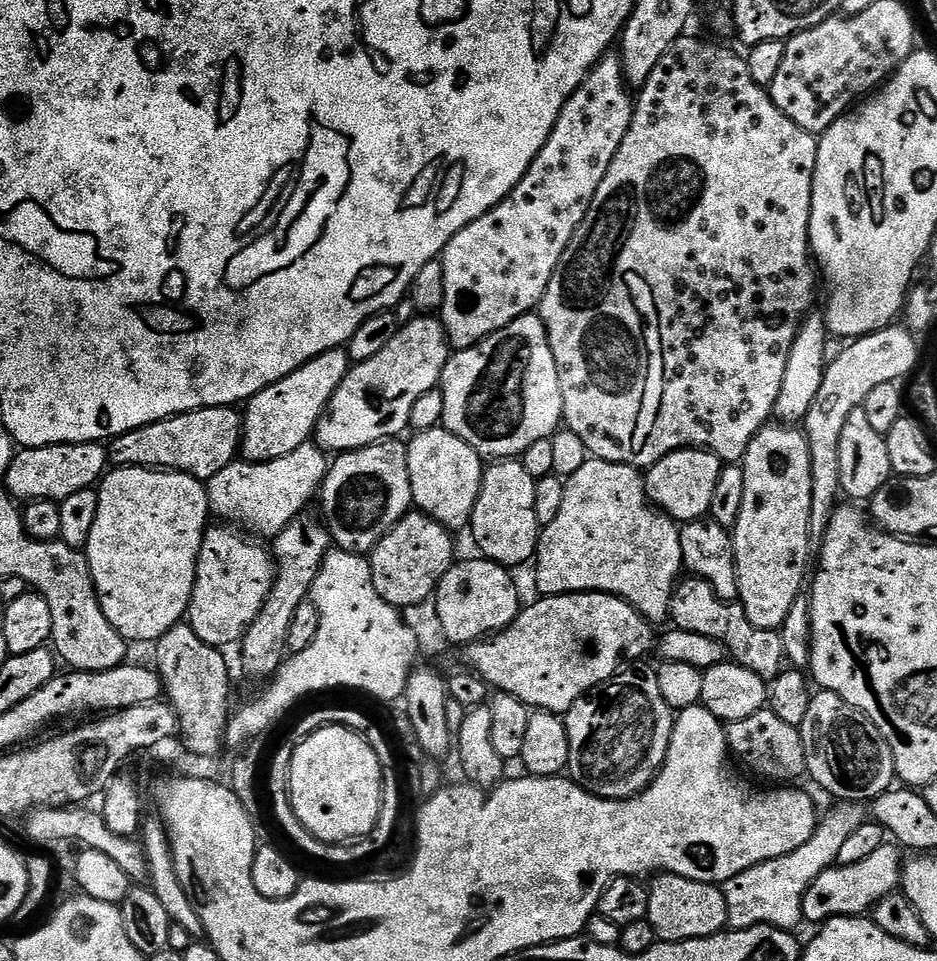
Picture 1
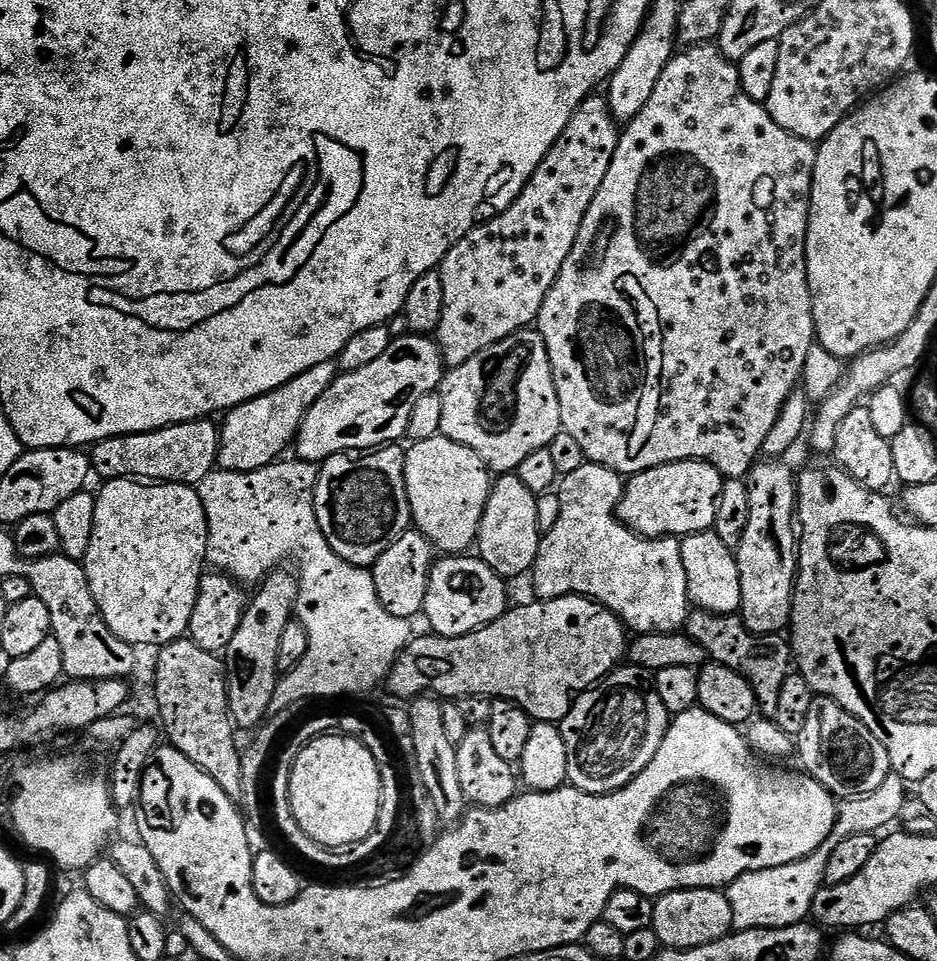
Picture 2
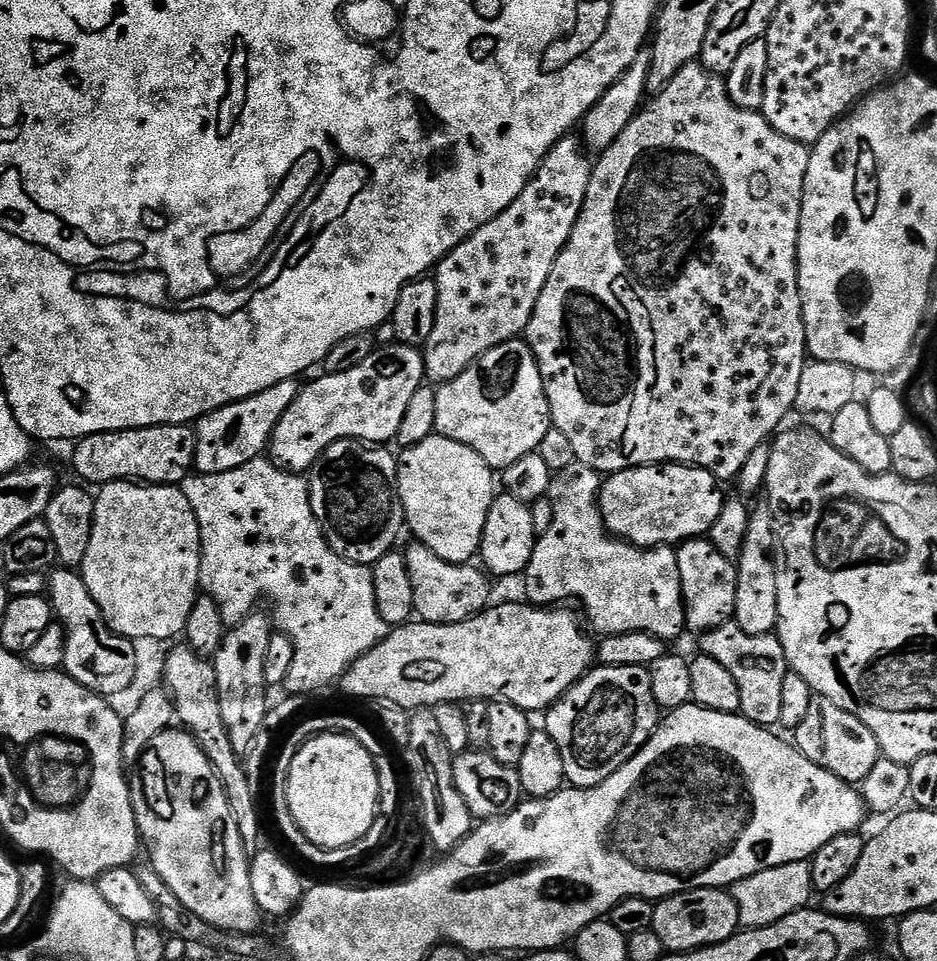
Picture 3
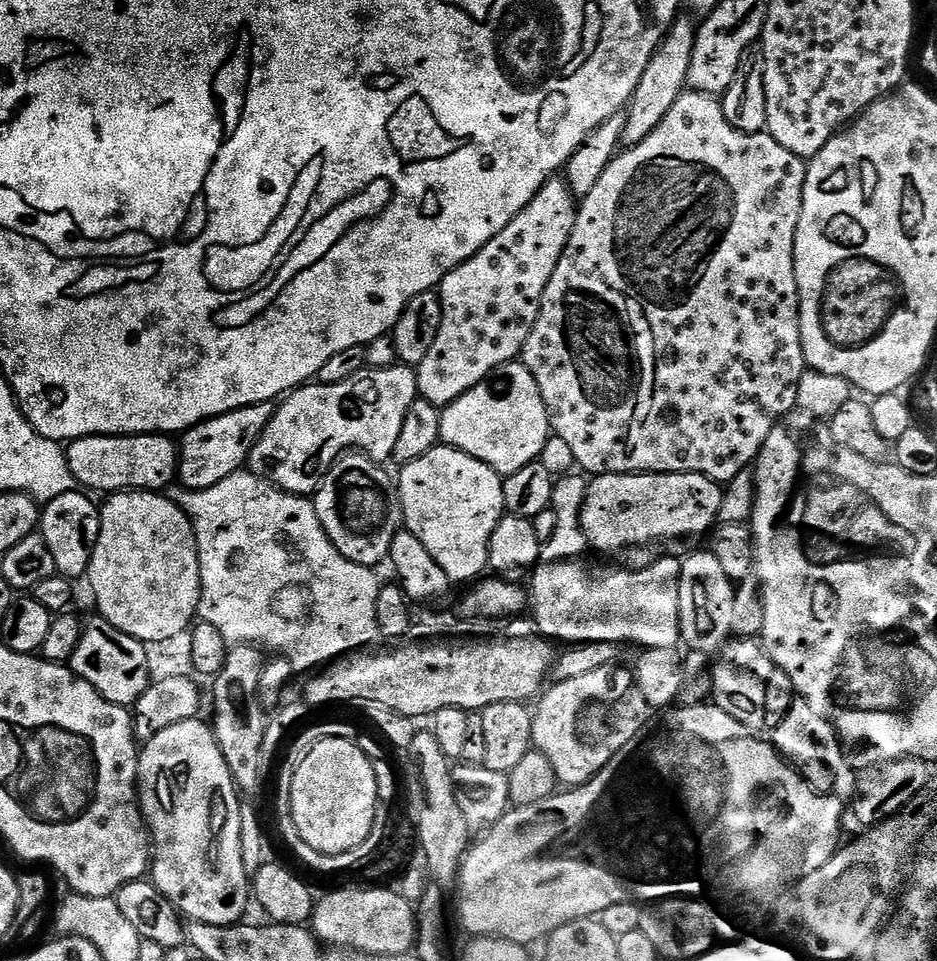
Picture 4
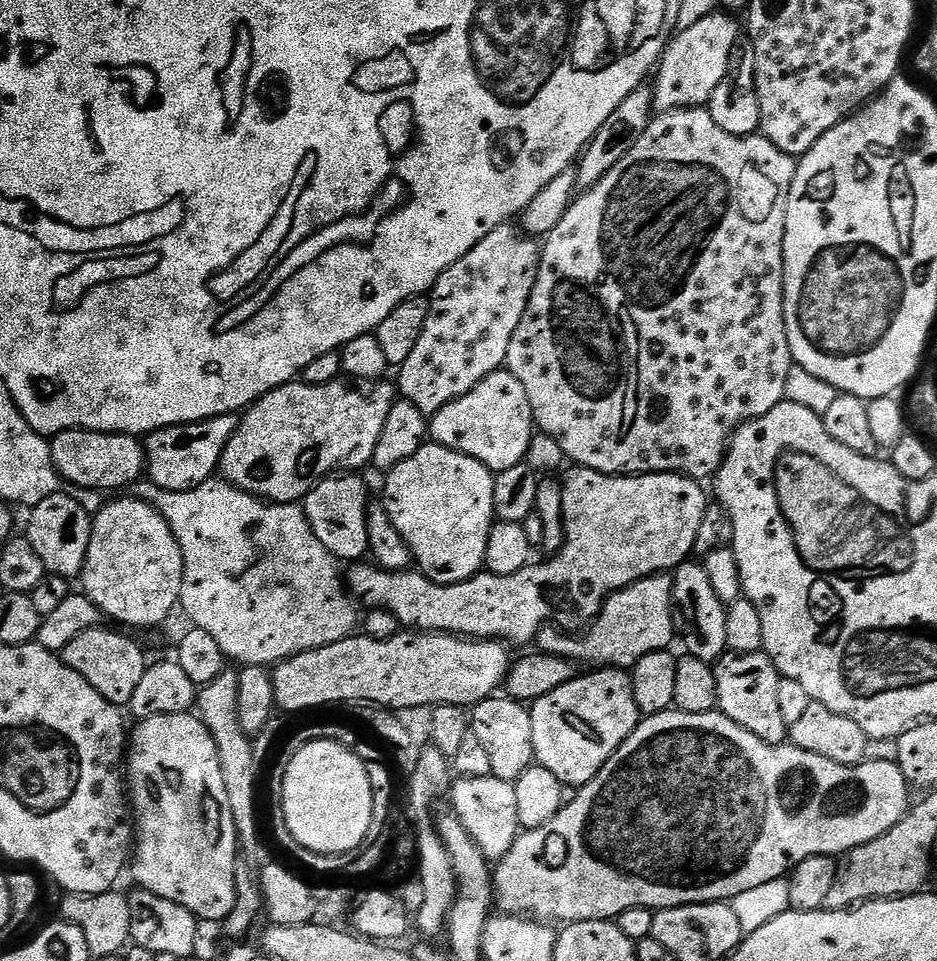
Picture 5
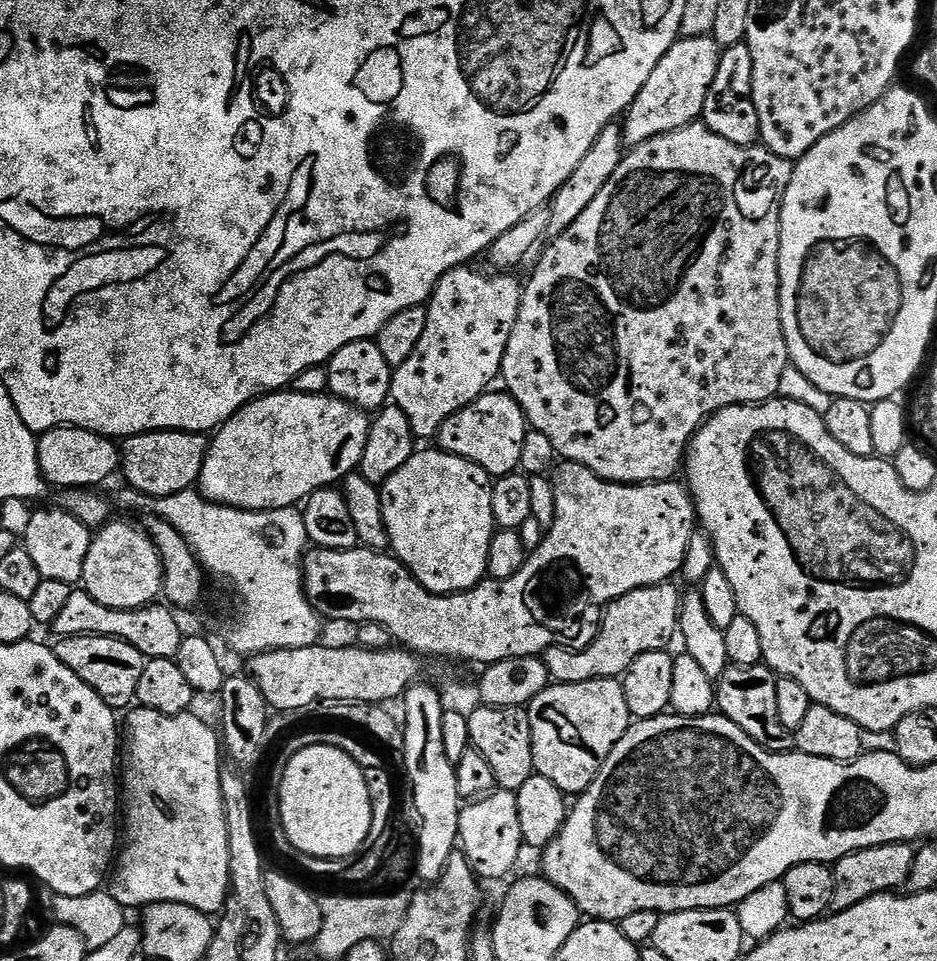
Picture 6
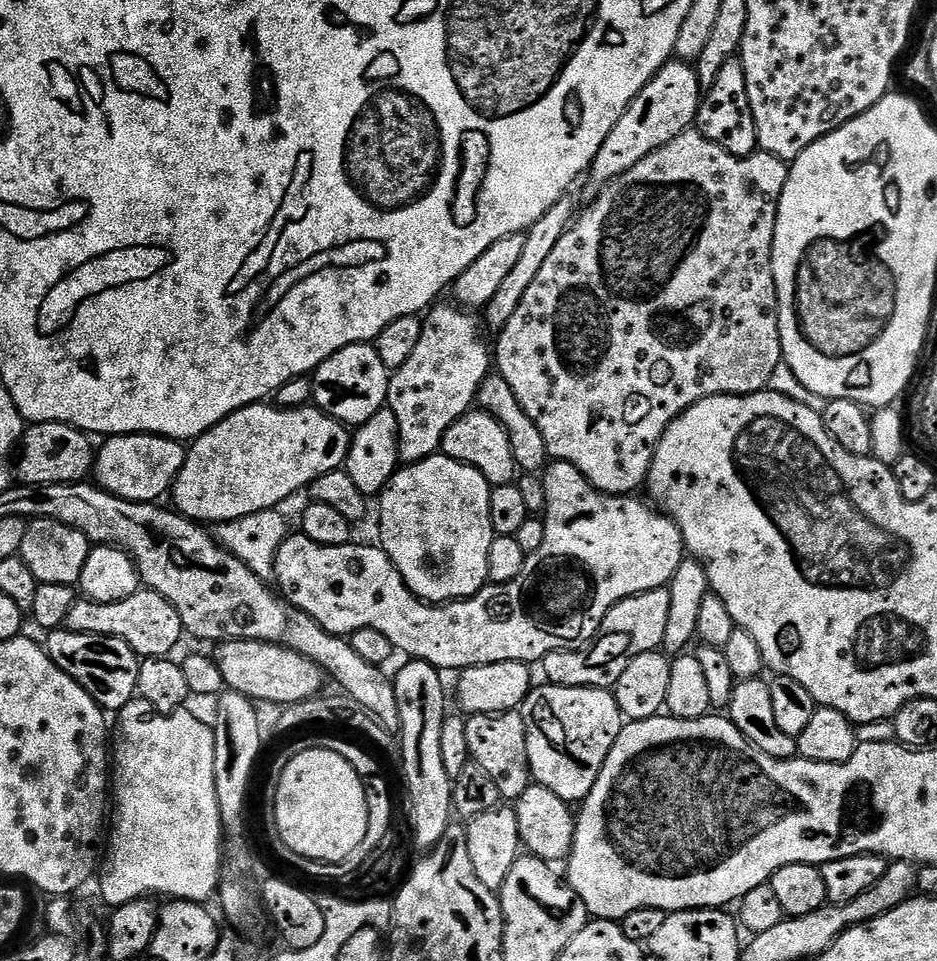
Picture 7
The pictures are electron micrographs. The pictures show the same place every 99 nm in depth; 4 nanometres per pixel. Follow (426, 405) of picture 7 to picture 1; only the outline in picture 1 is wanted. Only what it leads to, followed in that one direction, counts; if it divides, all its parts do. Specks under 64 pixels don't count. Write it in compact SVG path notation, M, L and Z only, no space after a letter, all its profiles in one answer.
M606 54L597 62L578 90L574 90L566 106L562 106L550 138L507 200L491 208L482 218L470 222L470 226L454 234L452 241L444 247L442 319L453 349L474 346L490 334L510 326L510 322L539 309L540 299L546 294L546 286L550 286L550 278L554 278L554 270L566 246L574 238L598 186L602 186L602 178L606 178L610 162L614 162L614 154L618 154L618 146L622 146L622 138L626 138L630 130L634 100L628 97L630 85L624 78L621 57L612 55Z

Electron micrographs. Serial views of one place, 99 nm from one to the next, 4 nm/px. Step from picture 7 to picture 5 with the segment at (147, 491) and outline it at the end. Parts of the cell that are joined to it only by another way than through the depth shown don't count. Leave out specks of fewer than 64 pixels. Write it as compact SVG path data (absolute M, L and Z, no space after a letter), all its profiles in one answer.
M235 415L215 416L213 420L199 420L193 424L177 424L175 428L159 428L146 440L146 476L162 490L194 490L217 475L226 446L236 432L238 420Z

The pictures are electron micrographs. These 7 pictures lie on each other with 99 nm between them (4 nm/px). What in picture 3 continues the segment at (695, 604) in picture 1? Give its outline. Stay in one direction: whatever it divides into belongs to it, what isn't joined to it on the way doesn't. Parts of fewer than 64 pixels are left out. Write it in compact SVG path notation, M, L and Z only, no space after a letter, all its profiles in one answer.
M729 622L703 633L699 640L699 651L714 658L714 662L722 662L730 678L734 678L740 699L739 715L752 724L759 724L761 728L771 729L779 725L782 718L782 682L786 682L790 671L779 636L771 632L746 634L742 626Z

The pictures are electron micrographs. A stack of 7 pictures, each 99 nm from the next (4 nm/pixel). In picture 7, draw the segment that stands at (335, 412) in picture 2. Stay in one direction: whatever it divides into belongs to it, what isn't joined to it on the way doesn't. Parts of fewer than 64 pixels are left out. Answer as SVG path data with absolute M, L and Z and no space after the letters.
M272 402L251 404L191 441L184 454L182 470L170 489L170 500L176 503L173 505L180 515L212 526L219 526L226 520L246 518L250 514L270 512L279 509L280 503L290 499L295 492L303 493L315 480L322 478L322 474L341 471L348 459L350 445L349 429L333 416L327 416L321 408L277 408Z

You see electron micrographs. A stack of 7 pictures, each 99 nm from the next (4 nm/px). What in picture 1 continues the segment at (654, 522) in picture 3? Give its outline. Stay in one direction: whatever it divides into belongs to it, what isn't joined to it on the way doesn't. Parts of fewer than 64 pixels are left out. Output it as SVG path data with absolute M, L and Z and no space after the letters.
M679 448L677 452L666 454L666 458L643 473L648 502L677 522L707 517L712 510L714 486L718 486L721 467L722 461L707 450Z

